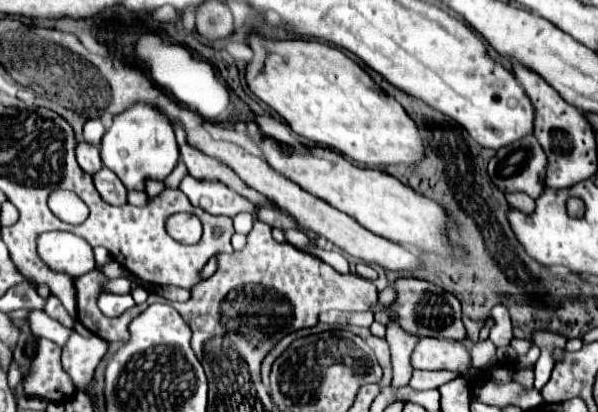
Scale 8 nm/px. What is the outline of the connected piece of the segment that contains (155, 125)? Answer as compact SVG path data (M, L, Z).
M136 103L114 117L112 127L102 137L100 157L104 167L114 171L128 191L144 191L148 179L164 181L172 173L180 161L180 151L170 121L158 109Z

